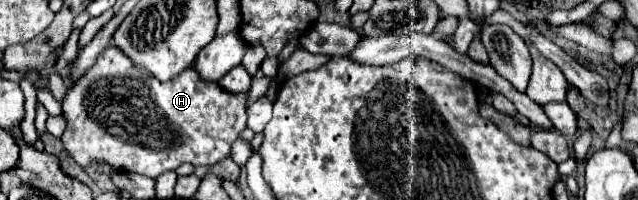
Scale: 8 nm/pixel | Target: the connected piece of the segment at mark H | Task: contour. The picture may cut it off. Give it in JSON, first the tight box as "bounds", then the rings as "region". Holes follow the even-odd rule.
{"bounds":[61,45,249,177],"region":[[[111,45],[97,57],[97,63],[67,91],[63,99],[63,113],[69,127],[61,141],[67,153],[83,169],[87,169],[91,161],[101,161],[117,167],[119,171],[159,177],[161,173],[173,171],[183,163],[191,163],[195,167],[213,165],[223,157],[229,157],[231,143],[247,125],[247,97],[249,91],[231,95],[229,91],[223,91],[219,83],[203,83],[195,65],[187,67],[179,77],[163,83],[149,75],[143,67],[137,67],[133,61],[129,61],[129,57],[125,57],[119,47]],[[139,143],[153,151],[139,151]]]}

